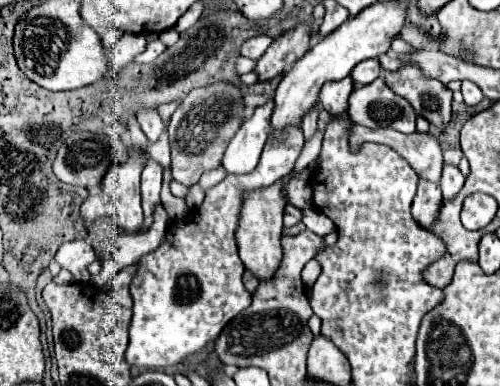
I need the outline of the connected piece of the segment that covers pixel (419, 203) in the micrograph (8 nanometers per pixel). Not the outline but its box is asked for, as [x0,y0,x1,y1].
[411,180,443,228]

